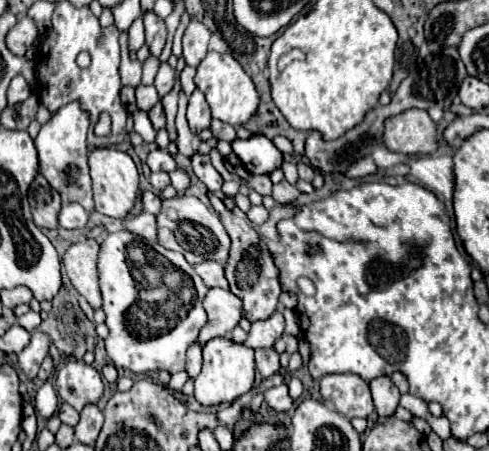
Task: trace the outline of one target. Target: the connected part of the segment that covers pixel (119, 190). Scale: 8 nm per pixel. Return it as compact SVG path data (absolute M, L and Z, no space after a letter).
M95 148L89 152L89 174L93 182L95 210L111 218L125 218L139 192L139 172L131 156L115 148Z

